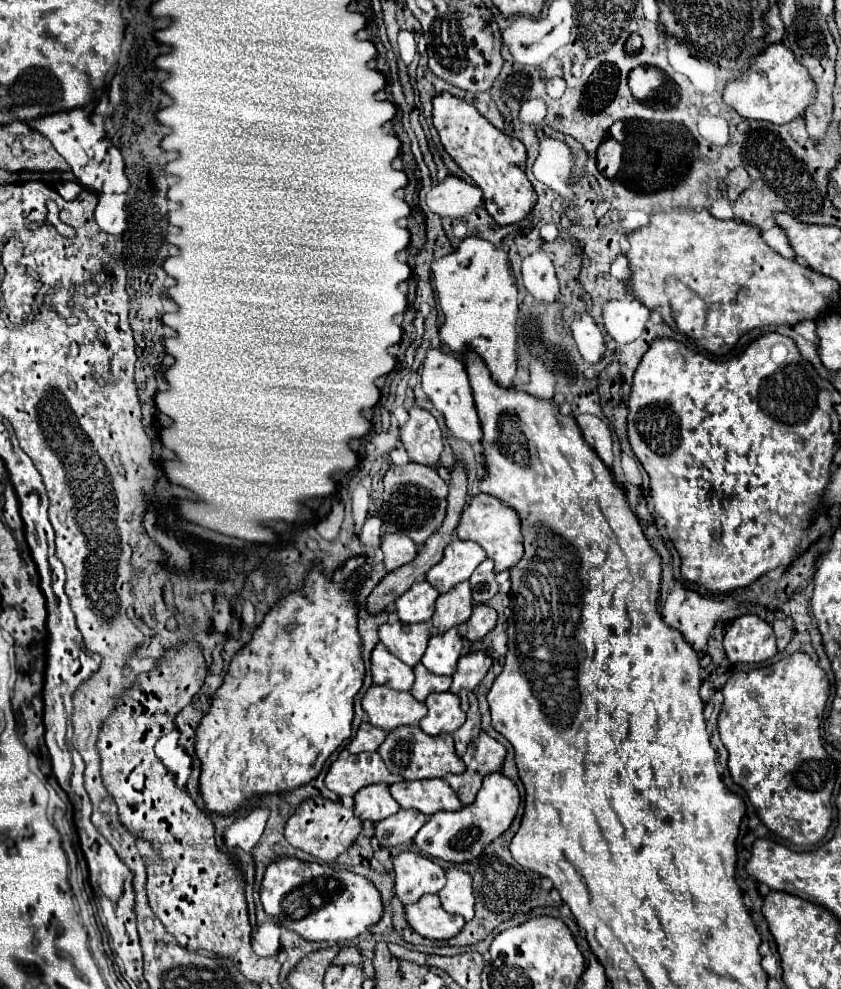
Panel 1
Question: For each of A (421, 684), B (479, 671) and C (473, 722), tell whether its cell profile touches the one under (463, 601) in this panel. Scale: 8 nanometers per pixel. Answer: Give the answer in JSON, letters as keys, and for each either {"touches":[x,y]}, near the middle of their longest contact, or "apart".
{"A":"apart","B":"apart","C":"apart"}

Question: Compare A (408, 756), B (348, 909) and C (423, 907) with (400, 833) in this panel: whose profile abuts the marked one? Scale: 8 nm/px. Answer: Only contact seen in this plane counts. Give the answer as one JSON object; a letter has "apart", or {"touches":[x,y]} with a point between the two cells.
{"A":"apart","B":"apart","C":"apart"}

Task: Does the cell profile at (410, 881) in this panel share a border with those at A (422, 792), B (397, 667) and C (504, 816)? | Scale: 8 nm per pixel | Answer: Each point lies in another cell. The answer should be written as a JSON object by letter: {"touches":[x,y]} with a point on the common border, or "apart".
{"A":"apart","B":"apart","C":{"touches":[423,853]}}

